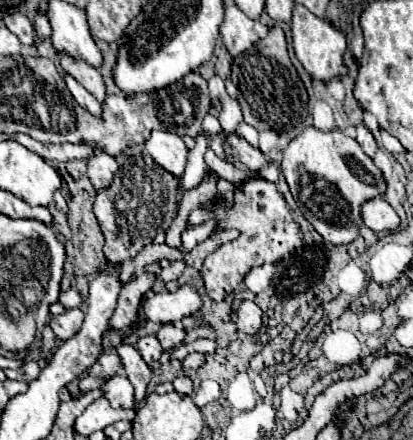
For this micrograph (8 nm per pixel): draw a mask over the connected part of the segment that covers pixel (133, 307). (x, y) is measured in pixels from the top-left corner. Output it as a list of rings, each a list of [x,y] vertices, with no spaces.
[[[143,272],[143,274],[135,276],[131,282],[121,286],[117,310],[115,310],[113,318],[109,320],[111,330],[127,332],[127,330],[137,326],[139,310],[143,306],[143,298],[153,288],[153,284],[155,284],[155,274]]]

